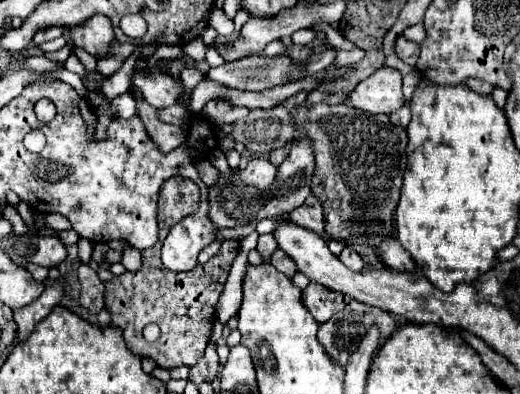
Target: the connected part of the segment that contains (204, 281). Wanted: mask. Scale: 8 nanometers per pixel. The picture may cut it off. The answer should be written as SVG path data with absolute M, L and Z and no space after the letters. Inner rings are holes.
M224 241L220 253L208 263L198 263L186 273L174 273L162 265L162 245L156 243L152 249L144 251L144 265L140 271L126 271L124 275L106 281L106 307L112 313L112 325L118 325L124 331L130 351L138 357L152 357L158 367L164 369L194 365L204 355L204 349L210 341L214 327L214 307L224 289L230 263L234 261L238 247L238 241ZM148 323L158 323L162 331L160 339L154 343L146 343L142 337L142 329Z

